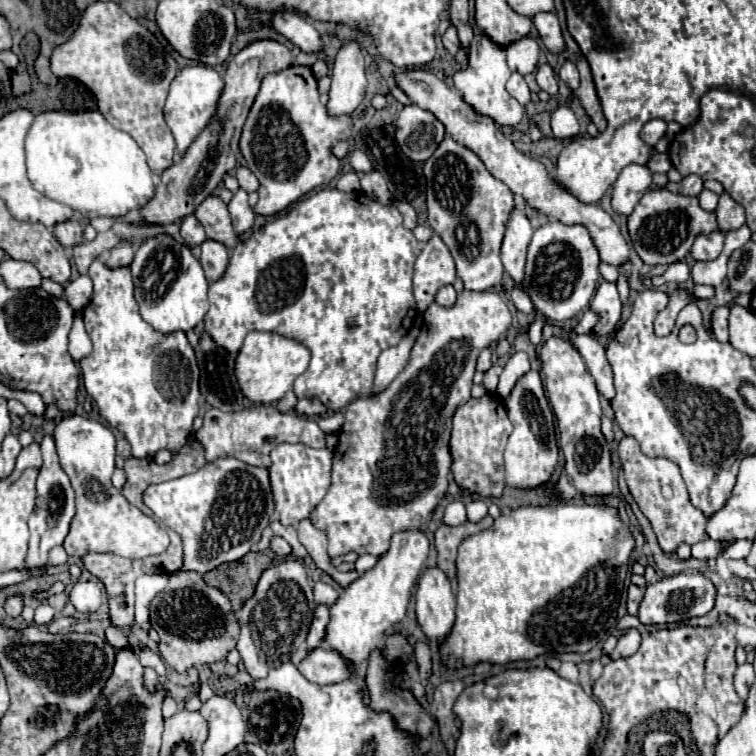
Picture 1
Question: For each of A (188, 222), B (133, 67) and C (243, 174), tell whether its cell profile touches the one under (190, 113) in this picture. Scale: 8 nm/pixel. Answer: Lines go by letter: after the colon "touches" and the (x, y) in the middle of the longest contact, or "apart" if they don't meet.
A: apart
B: touches (163, 115)
C: apart

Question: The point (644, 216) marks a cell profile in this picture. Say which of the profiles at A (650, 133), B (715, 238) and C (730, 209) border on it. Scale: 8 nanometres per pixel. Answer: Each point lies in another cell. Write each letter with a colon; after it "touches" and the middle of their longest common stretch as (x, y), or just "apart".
A: apart
B: touches (699, 235)
C: touches (716, 219)

